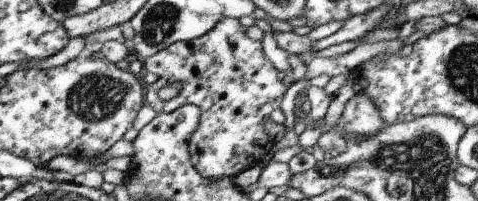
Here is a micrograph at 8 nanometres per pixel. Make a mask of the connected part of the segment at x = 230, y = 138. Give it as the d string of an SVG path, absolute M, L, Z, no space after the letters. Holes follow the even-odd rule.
M224 18L211 27L207 33L192 41L174 42L159 52L153 53L142 60L142 65L148 73L154 73L157 80L145 85L144 104L149 105L155 113L169 114L176 108L186 104L196 106L199 111L198 125L188 138L188 155L192 167L203 178L232 177L242 170L259 165L268 151L271 141L263 128L264 117L269 117L274 123L282 124L284 115L280 110L280 101L286 91L281 80L276 77L276 69L262 53L260 40L252 40L244 35L245 27L239 25L237 19ZM181 84L177 94L162 101L158 90L165 85Z

